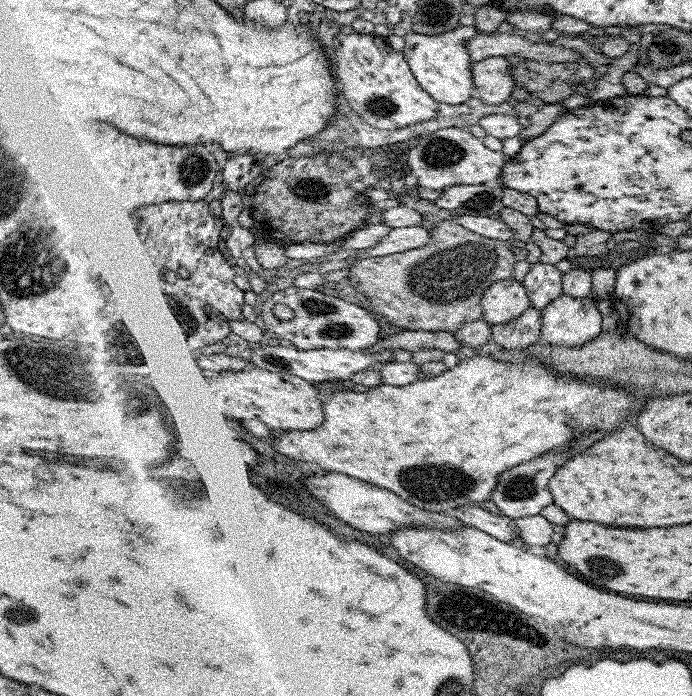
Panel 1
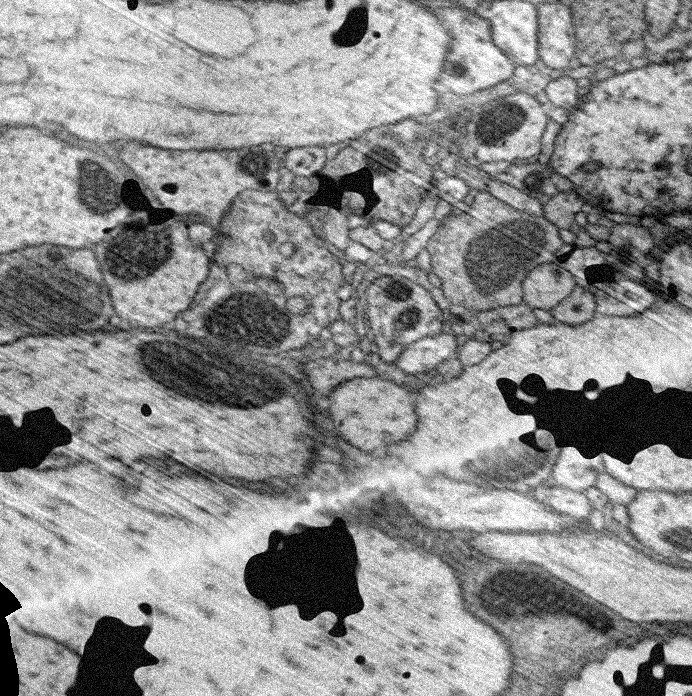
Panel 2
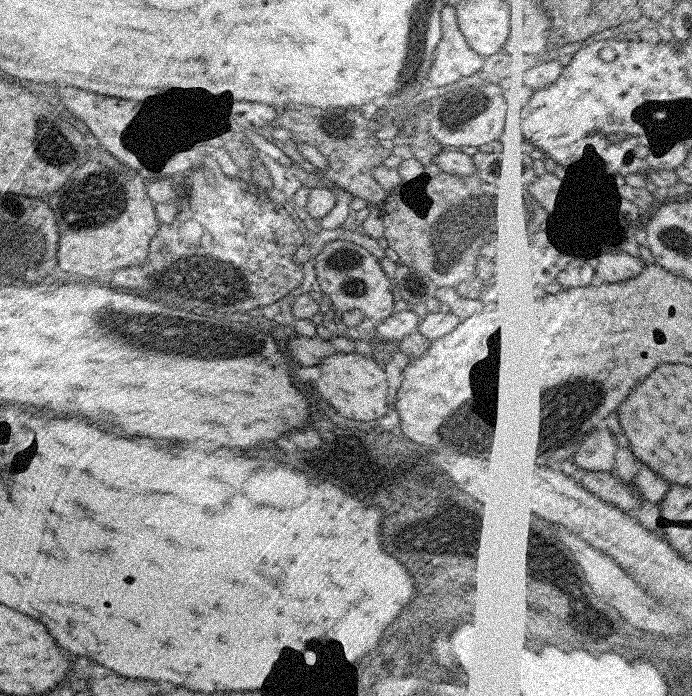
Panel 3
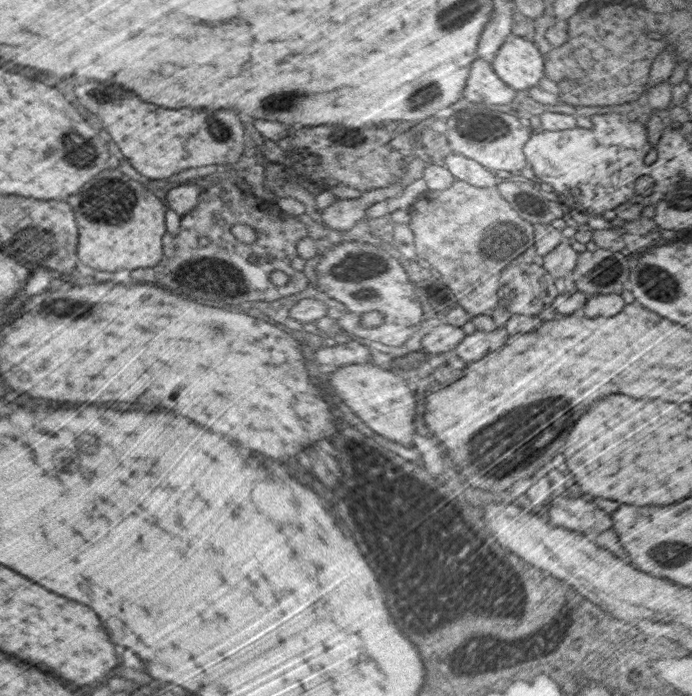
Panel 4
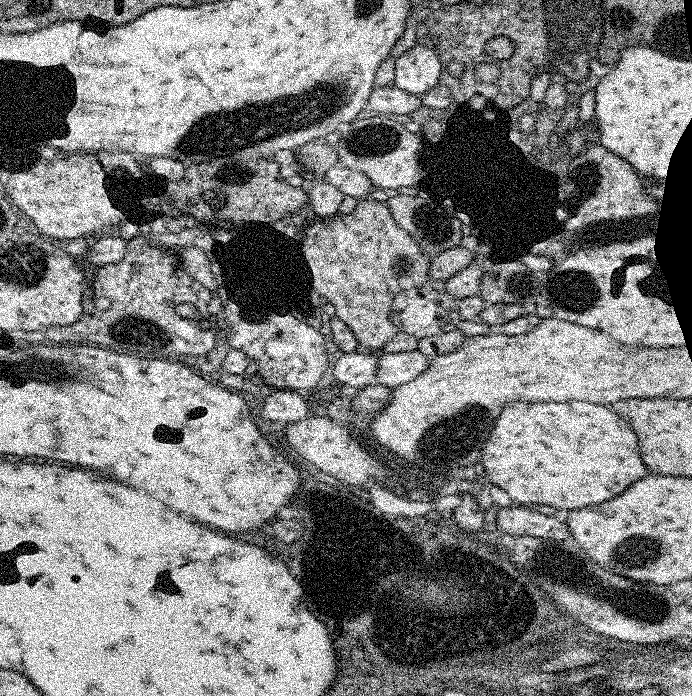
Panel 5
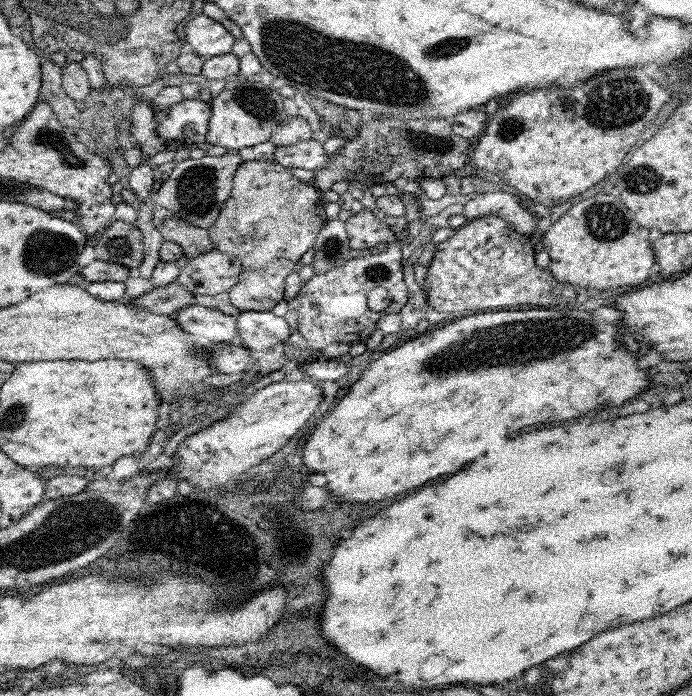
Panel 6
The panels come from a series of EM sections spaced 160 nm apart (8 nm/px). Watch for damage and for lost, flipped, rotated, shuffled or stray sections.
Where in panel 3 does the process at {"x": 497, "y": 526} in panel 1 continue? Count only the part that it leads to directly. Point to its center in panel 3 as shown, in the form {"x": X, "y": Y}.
{"x": 602, "y": 485}

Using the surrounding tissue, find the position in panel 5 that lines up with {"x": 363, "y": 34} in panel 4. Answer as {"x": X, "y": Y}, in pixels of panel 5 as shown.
{"x": 261, "y": 63}

